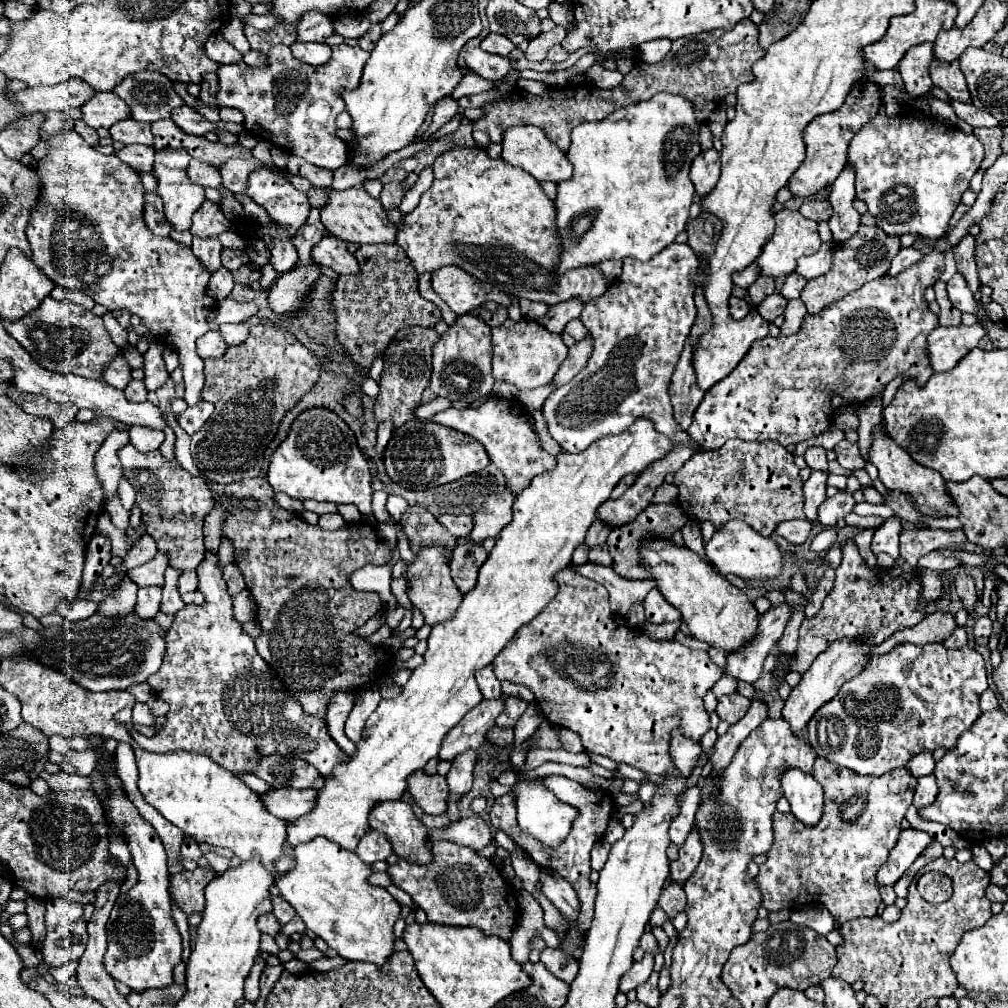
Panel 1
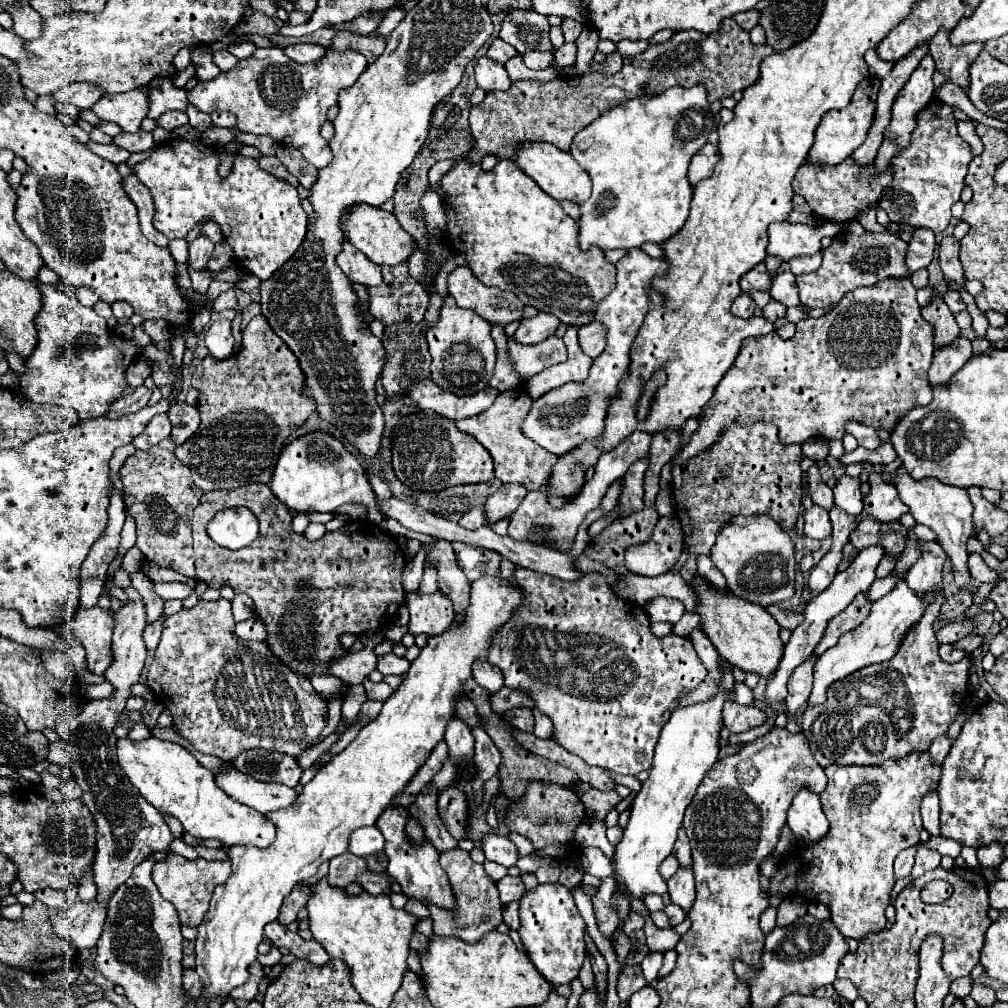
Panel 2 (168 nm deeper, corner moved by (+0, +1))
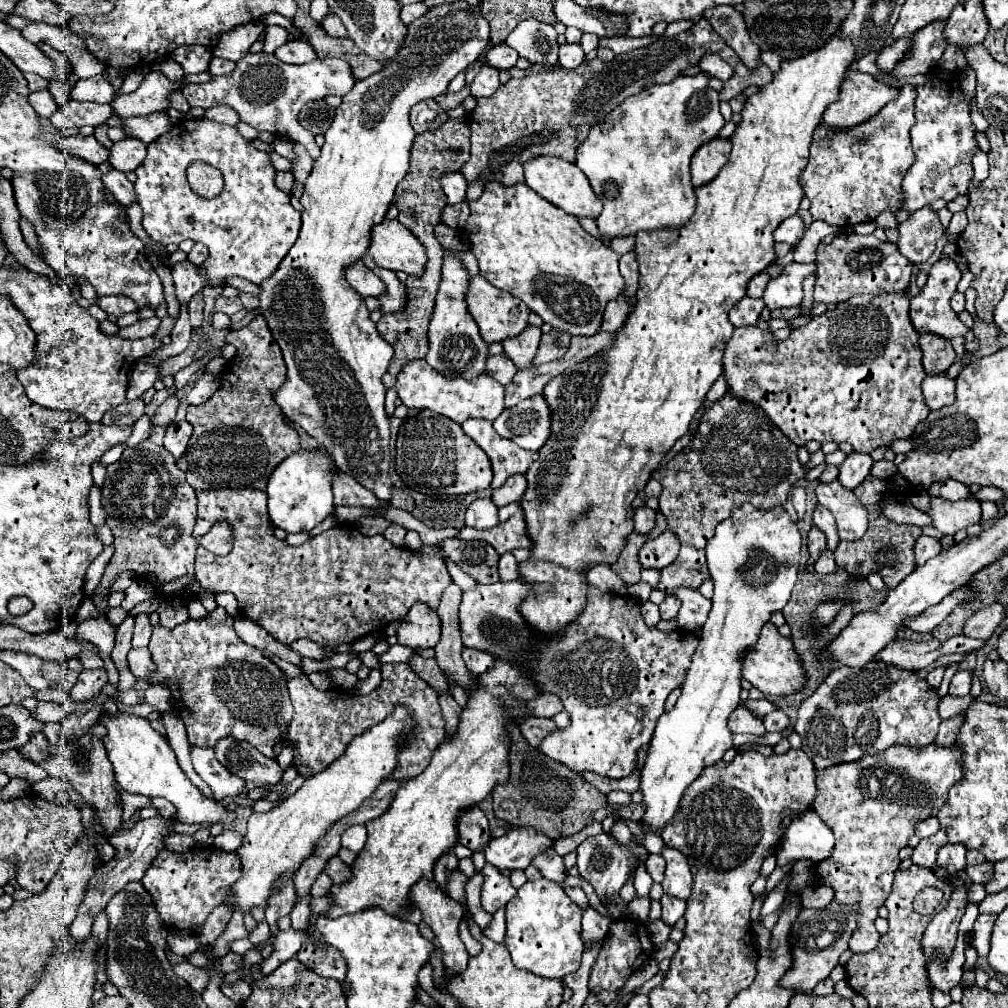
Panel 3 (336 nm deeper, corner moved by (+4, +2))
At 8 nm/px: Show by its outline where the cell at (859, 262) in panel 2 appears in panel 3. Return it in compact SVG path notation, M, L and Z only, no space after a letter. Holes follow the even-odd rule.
M839 233L829 245L821 243L817 247L817 281L813 299L825 305L847 301L859 293L883 295L907 289L911 281L913 263L905 259L895 243L881 243L873 235Z

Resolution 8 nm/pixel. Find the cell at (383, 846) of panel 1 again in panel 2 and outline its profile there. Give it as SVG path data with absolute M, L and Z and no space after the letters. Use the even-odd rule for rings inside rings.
M377 826L359 828L357 832L353 832L349 840L349 852L353 852L355 856L363 856L363 858L381 852L383 846L385 846L385 838L381 836L381 830Z

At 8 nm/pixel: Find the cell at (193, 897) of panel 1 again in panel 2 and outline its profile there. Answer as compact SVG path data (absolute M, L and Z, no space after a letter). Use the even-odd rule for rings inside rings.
M169 852L169 856L163 862L157 862L153 868L153 882L157 884L161 896L169 900L181 918L181 924L187 924L191 928L197 928L197 924L203 920L207 906L209 906L209 896L217 884L223 884L231 872L229 862L209 862L203 858L197 860L187 860L179 854Z

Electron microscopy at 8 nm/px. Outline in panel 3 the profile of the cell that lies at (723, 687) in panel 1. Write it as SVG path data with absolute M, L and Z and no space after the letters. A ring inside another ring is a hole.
M749 699L745 705L747 705L747 709L755 711L755 713L761 713L761 715L769 715L769 713L773 713L777 709L777 705L773 701L769 701L769 699L757 699L757 701Z

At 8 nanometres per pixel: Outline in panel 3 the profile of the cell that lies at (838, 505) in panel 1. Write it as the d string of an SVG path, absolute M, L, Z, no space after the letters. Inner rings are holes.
M851 451L847 455L847 459L841 463L841 471L839 471L839 481L845 489L855 489L871 471L873 459L867 453L857 453Z

